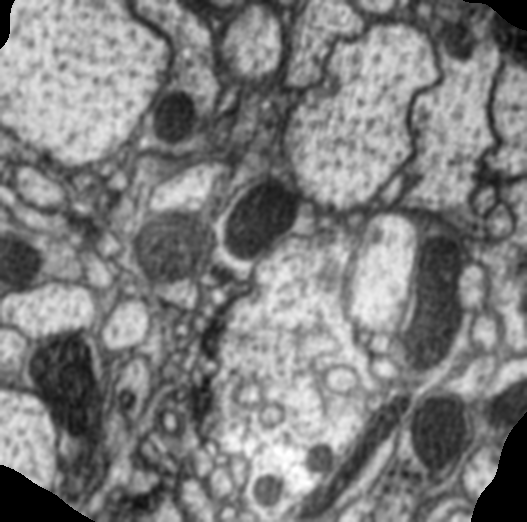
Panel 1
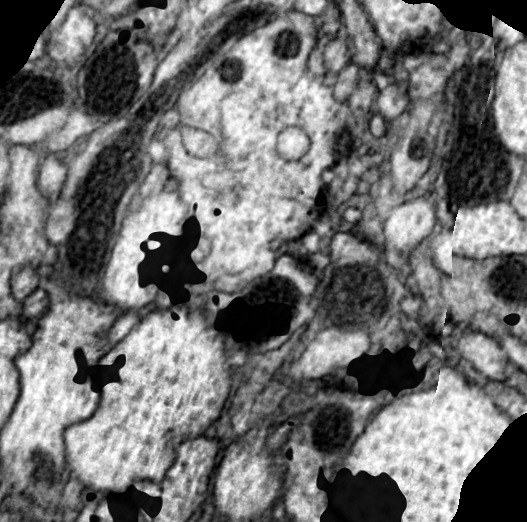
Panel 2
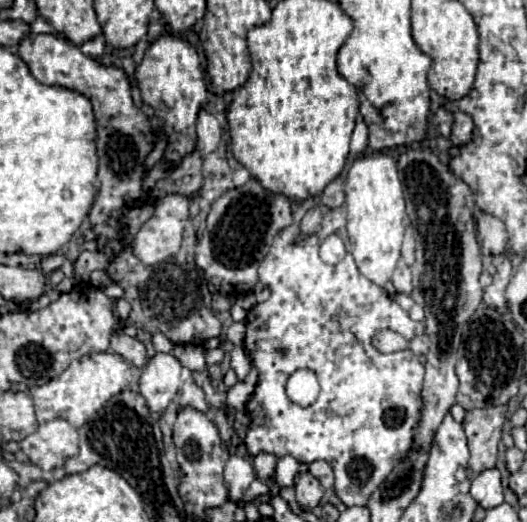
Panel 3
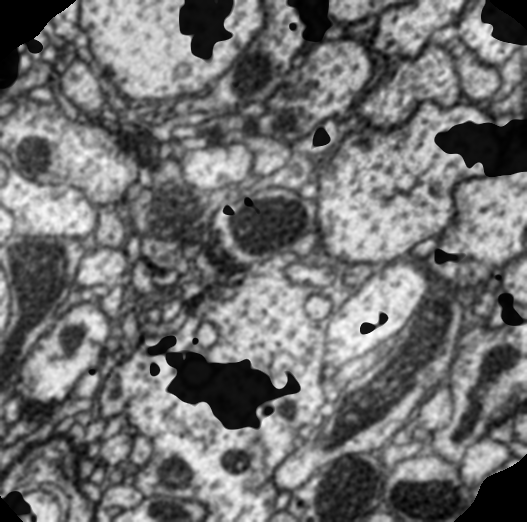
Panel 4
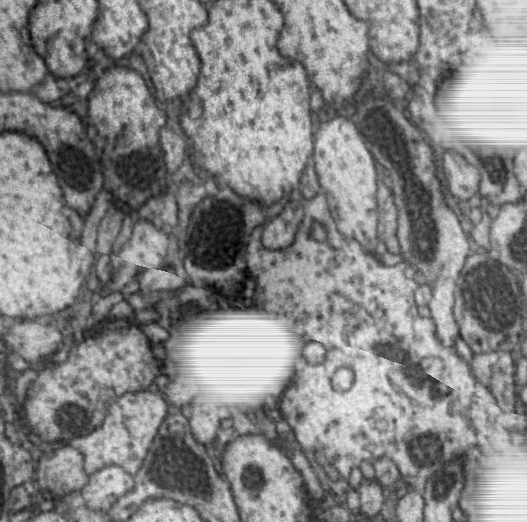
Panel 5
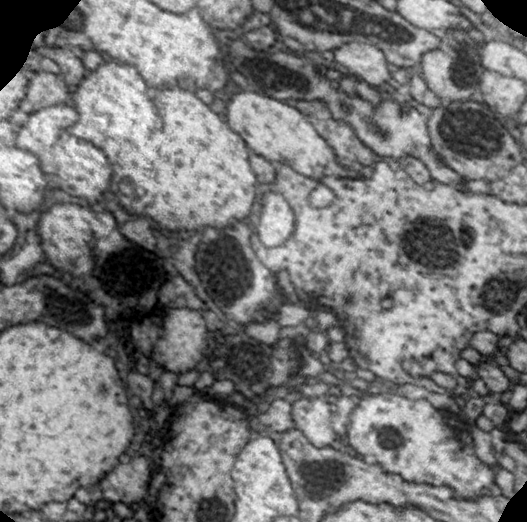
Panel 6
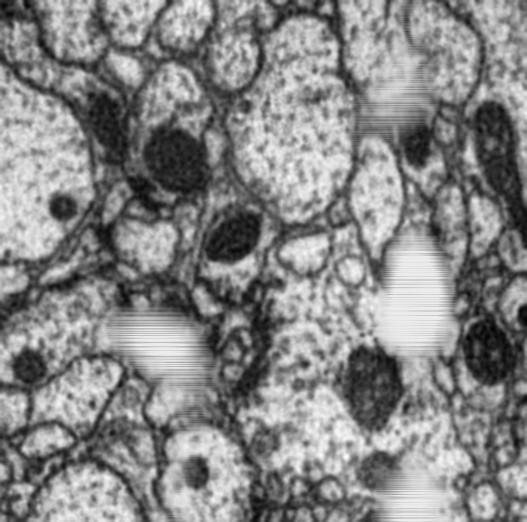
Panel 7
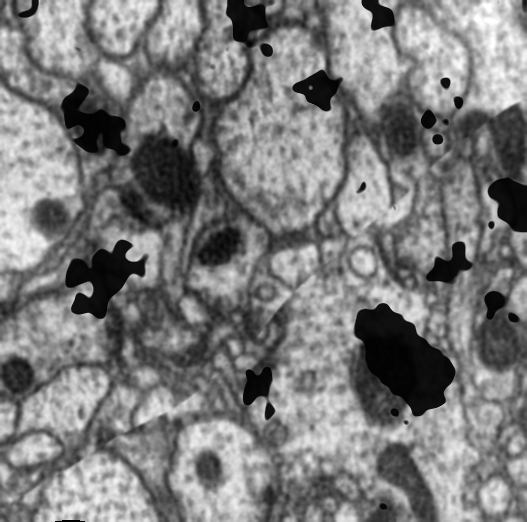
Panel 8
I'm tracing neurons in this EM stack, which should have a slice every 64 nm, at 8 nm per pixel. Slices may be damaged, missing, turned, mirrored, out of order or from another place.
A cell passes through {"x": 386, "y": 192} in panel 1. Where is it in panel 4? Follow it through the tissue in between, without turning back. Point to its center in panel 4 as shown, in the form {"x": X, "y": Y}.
{"x": 422, "y": 250}

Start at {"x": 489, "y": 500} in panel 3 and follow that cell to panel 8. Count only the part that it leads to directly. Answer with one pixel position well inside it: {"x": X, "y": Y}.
{"x": 494, "y": 498}

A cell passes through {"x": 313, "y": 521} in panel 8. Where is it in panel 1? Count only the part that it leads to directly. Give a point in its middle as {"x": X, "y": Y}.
{"x": 221, "y": 485}

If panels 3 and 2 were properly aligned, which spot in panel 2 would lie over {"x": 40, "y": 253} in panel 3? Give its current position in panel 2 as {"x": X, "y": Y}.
{"x": 454, "y": 370}

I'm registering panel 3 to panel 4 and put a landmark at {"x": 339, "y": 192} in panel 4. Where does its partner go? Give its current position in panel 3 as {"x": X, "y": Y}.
{"x": 262, "y": 159}

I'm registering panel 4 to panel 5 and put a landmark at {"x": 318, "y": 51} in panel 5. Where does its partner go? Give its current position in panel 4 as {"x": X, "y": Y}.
{"x": 475, "y": 221}

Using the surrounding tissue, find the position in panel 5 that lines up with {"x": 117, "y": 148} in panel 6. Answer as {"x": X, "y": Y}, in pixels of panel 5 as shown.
{"x": 215, "y": 73}

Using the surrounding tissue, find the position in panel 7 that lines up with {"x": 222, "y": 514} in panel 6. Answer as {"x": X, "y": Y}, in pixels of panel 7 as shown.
{"x": 34, "y": 376}

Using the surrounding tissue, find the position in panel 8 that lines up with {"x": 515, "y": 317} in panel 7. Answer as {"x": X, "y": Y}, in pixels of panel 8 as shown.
{"x": 526, "y": 308}

